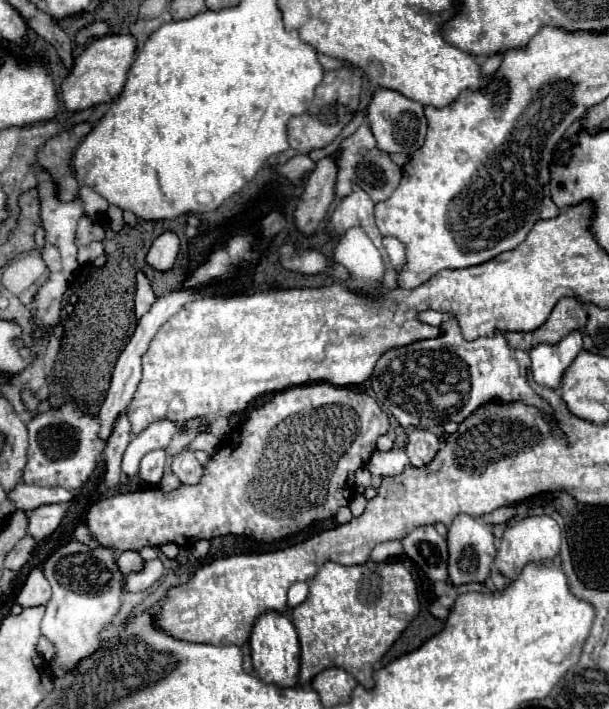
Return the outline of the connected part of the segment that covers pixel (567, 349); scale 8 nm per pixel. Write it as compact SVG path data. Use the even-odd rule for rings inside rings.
M573 330L571 334L567 334L553 348L551 344L535 346L529 352L535 382L541 386L559 390L565 370L571 366L571 362L577 358L581 350L583 350L583 336L579 330Z

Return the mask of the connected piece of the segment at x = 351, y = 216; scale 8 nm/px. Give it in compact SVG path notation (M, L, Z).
M353 188L353 192L347 198L343 198L337 210L333 212L329 230L333 234L343 234L351 226L363 226L363 230L371 236L373 244L377 248L383 248L381 232L377 230L375 220L373 220L373 206L375 202L371 200L367 192L363 192L361 188Z

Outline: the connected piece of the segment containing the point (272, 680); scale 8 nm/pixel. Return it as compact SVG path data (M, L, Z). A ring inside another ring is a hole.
M267 610L259 614L259 618L253 624L251 636L249 636L249 646L251 646L251 658L253 658L253 668L257 670L259 678L267 684L275 684L279 688L295 686L297 684L297 674L299 674L299 640L295 626L291 620L281 614Z

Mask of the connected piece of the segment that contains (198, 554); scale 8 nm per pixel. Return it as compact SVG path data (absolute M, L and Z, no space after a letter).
M197 540L191 548L191 562L199 561L204 559L210 550L209 540Z

